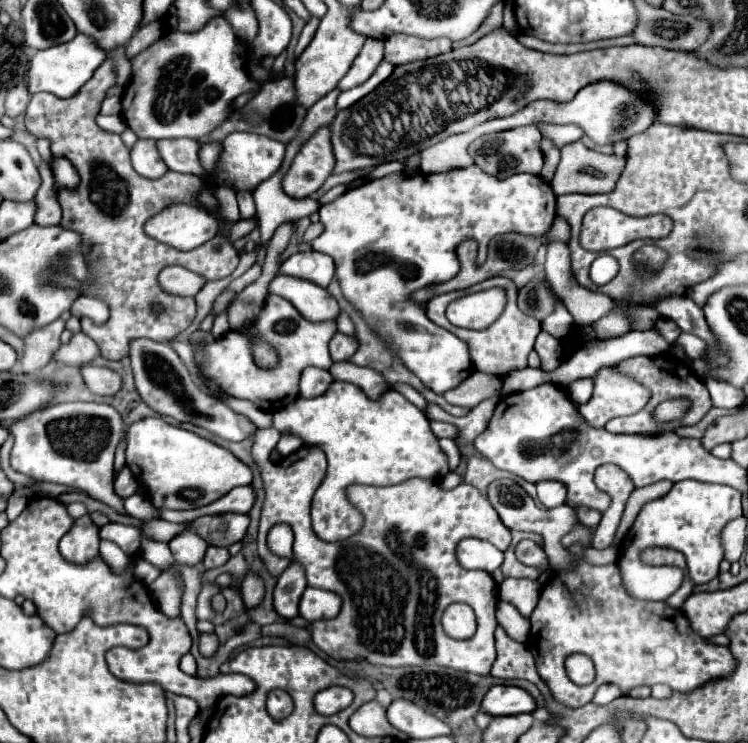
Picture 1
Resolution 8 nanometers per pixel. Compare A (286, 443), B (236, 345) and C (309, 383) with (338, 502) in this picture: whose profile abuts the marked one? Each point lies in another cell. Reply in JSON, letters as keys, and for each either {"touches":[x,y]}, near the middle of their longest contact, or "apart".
{"A":{"touches":[295,435]},"B":{"touches":[286,405]},"C":{"touches":[318,395]}}

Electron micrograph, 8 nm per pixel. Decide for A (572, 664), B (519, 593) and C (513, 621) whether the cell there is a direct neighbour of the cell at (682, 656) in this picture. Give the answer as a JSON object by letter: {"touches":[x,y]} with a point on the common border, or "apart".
{"A":{"touches":[568,675]},"B":{"touches":[536,603]},"C":{"touches":[529,629]}}

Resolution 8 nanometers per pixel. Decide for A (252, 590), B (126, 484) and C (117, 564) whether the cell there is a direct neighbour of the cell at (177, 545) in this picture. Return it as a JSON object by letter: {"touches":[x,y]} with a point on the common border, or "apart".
{"A":"apart","B":"apart","C":"apart"}

